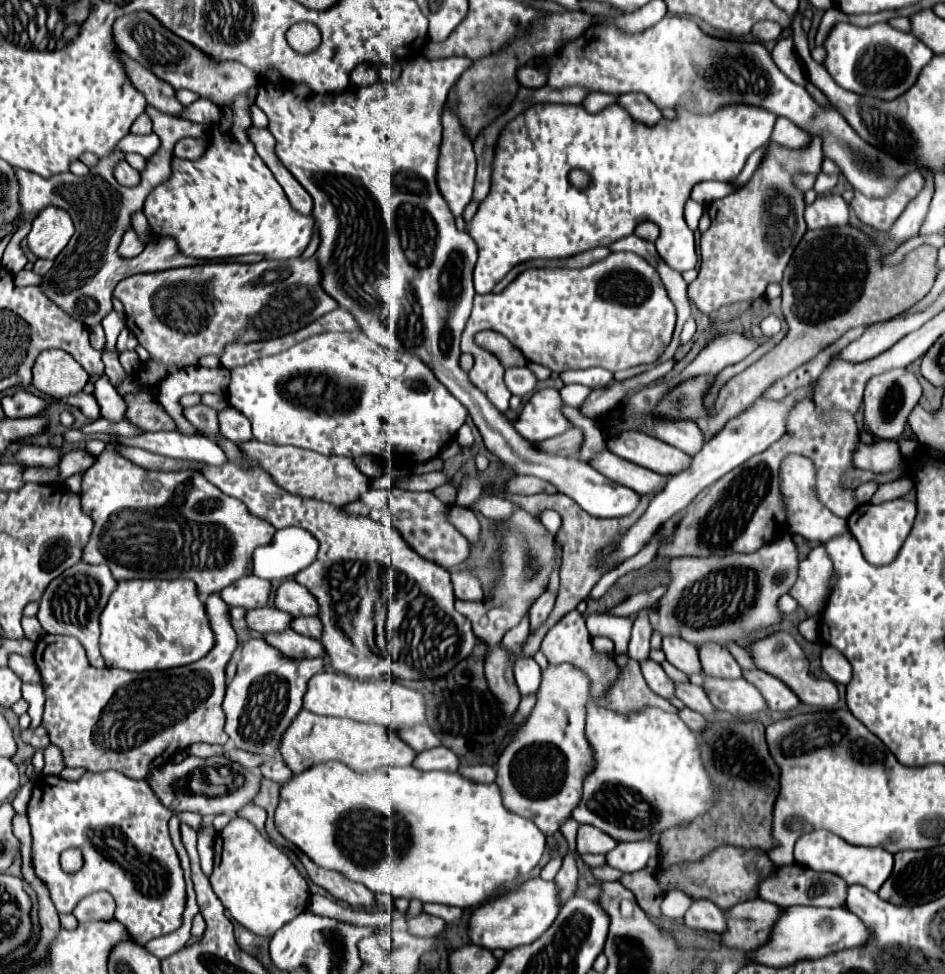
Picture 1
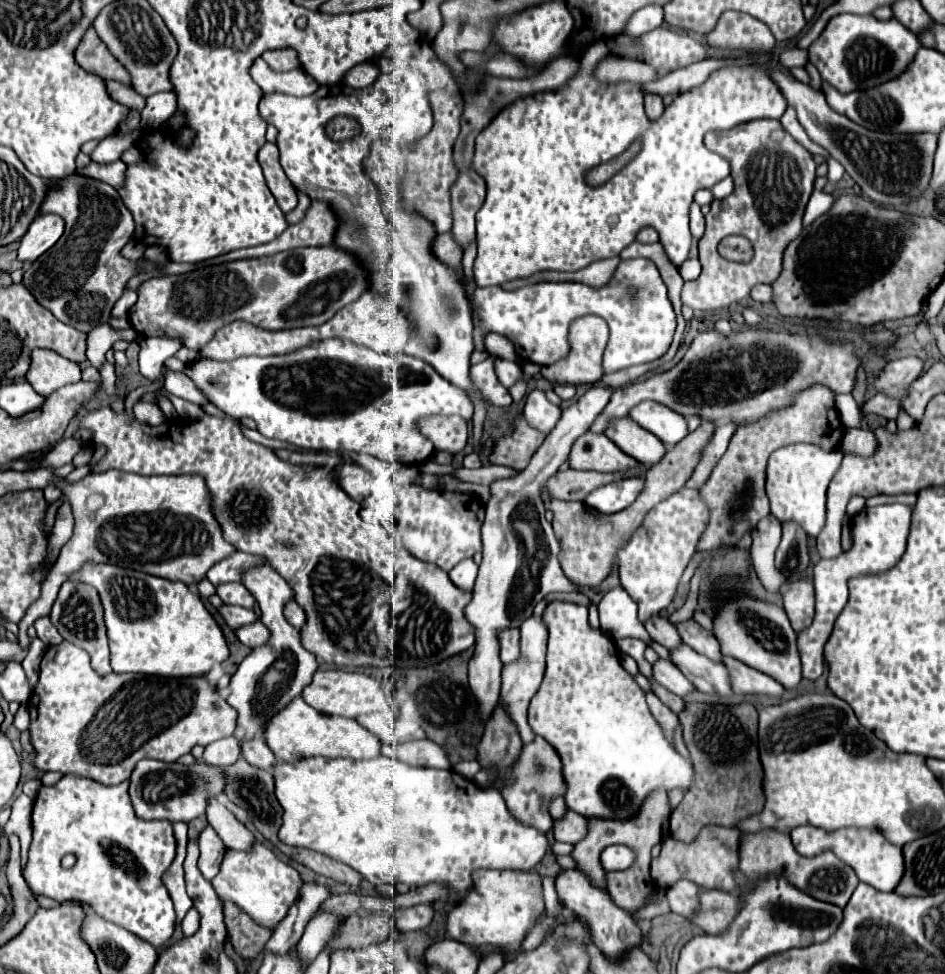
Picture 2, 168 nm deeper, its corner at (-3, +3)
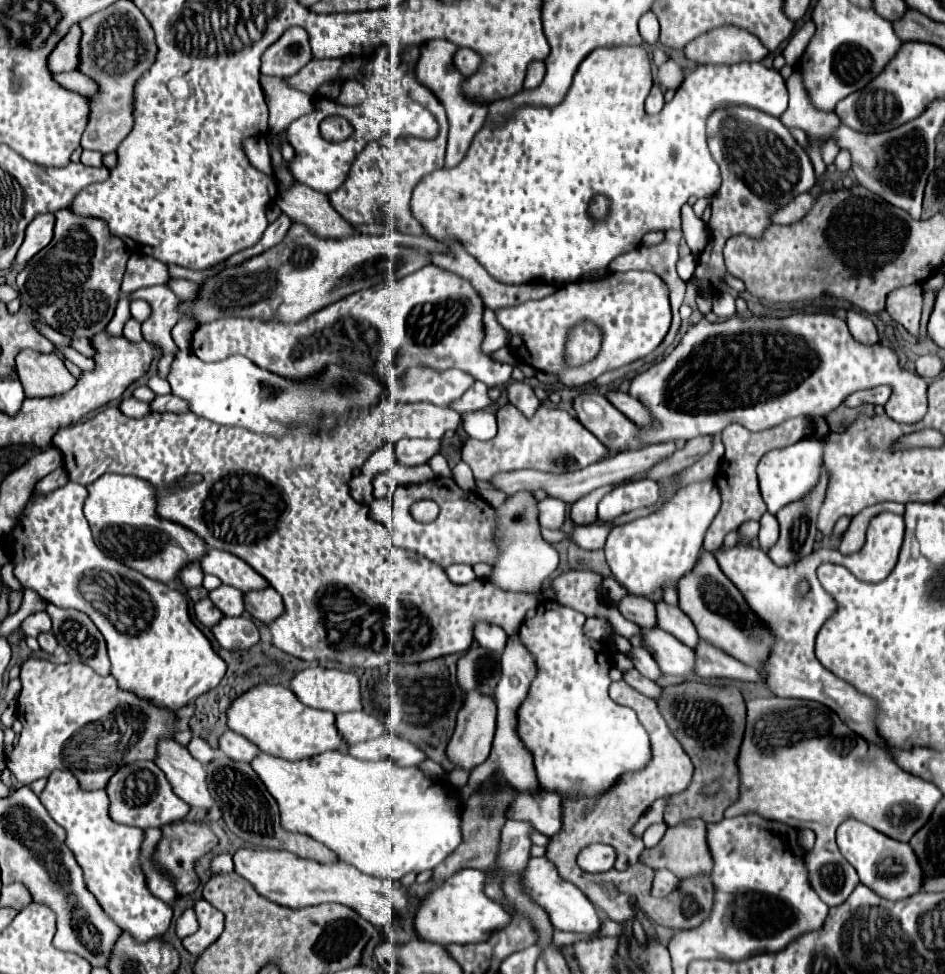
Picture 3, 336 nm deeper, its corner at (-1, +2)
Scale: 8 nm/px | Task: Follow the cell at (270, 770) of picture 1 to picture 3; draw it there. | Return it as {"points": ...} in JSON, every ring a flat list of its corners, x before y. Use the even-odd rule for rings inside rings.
{"points":[[226,731,220,737,220,751,224,751,234,761,246,761,246,763,256,759,260,753,260,749,252,741,234,731]]}

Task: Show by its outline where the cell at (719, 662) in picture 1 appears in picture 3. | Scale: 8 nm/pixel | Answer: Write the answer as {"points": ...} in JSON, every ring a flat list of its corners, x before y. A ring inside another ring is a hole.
{"points":[[664,601,656,603,656,613,658,613,658,627,680,639,688,647,696,647,700,637,698,631,688,615,684,615,678,607,668,607]]}

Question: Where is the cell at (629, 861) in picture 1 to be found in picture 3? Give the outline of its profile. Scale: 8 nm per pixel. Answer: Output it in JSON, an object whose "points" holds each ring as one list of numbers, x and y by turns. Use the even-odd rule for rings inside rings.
{"points":[[590,845,578,855,578,865,588,873,604,873,616,863,616,851,610,845]]}

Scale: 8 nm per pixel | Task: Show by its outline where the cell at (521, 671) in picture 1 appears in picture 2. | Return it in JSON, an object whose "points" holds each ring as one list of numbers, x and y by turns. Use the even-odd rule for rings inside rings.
{"points":[[506,628,500,632,500,660,510,664,520,658,520,632,518,628]]}

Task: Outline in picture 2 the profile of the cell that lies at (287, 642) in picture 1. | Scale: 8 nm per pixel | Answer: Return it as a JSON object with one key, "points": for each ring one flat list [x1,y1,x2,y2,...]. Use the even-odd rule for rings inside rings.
{"points":[[262,622,246,624,244,628,238,628,234,634,240,640,240,644,244,644,248,648,256,648,260,644,266,644,268,638,270,638,270,632,268,632,268,628]]}

